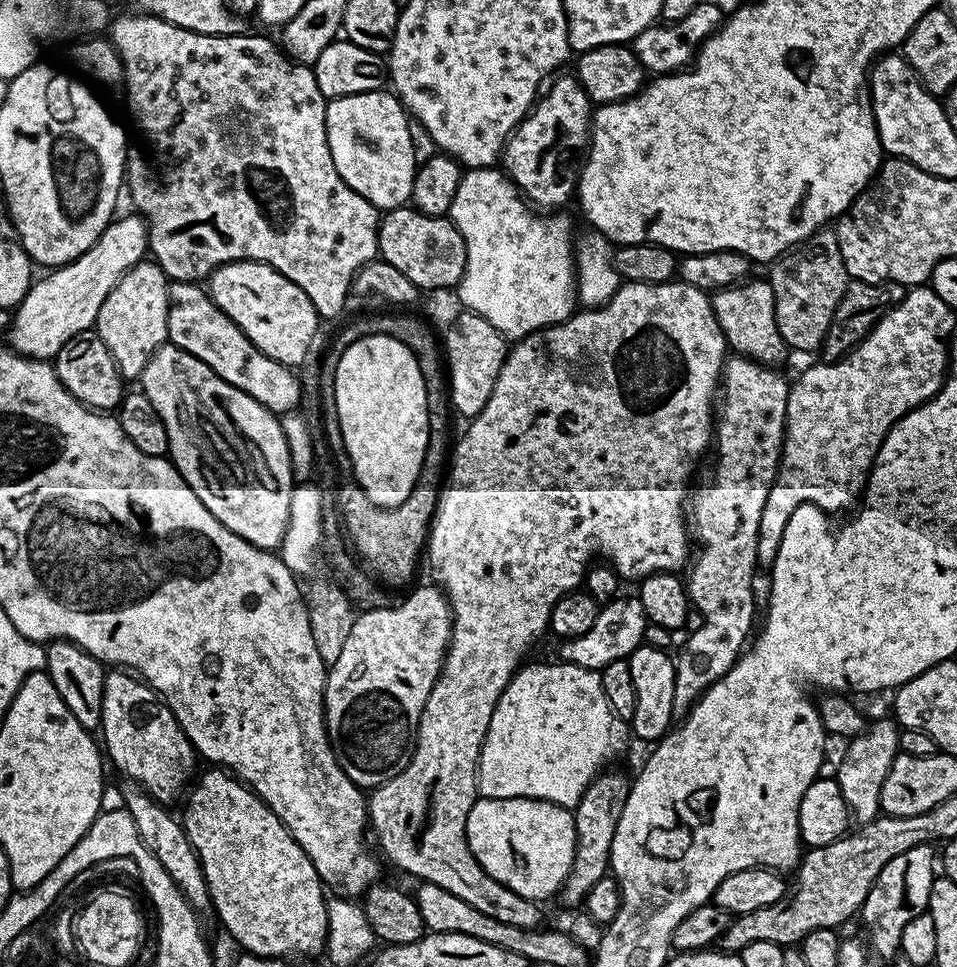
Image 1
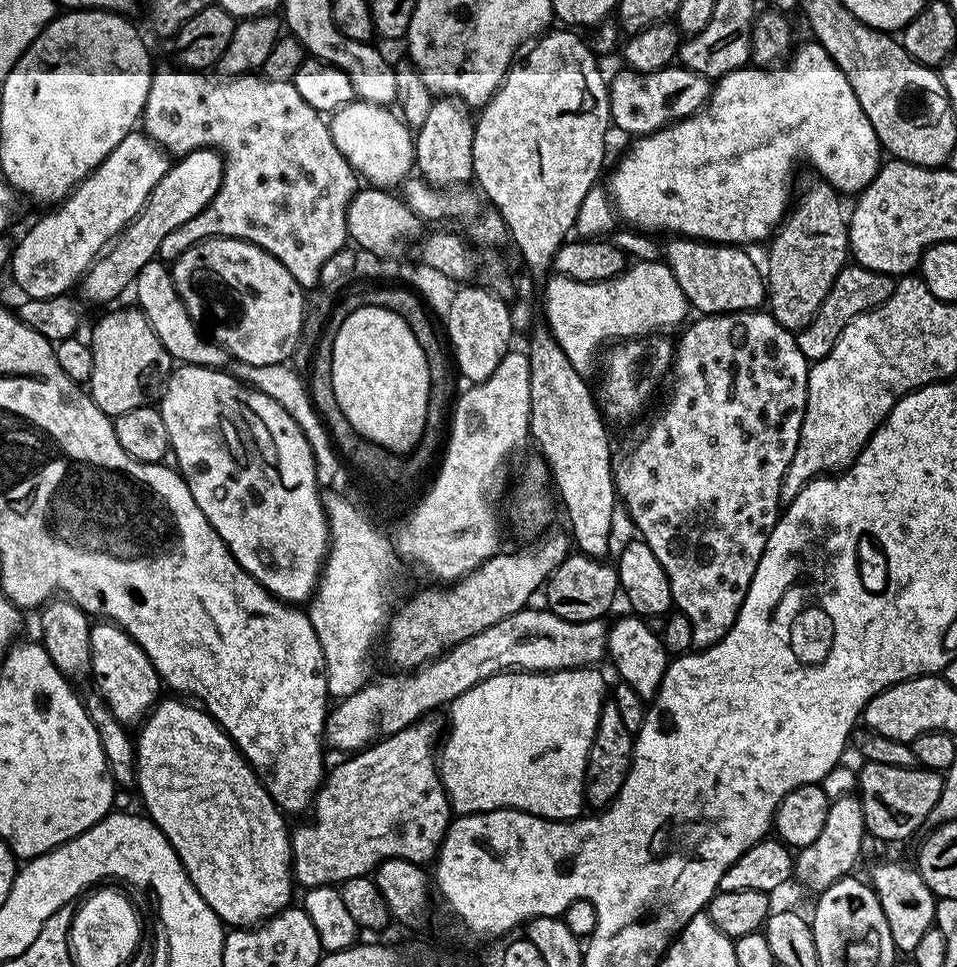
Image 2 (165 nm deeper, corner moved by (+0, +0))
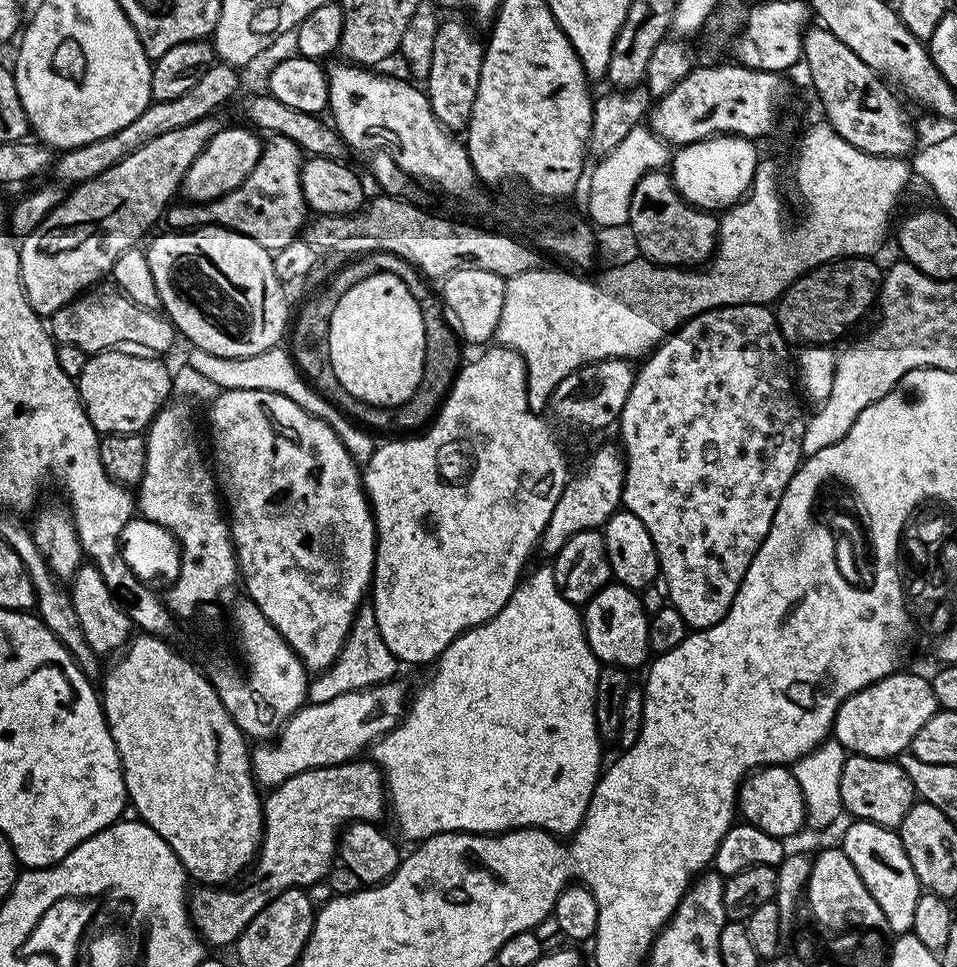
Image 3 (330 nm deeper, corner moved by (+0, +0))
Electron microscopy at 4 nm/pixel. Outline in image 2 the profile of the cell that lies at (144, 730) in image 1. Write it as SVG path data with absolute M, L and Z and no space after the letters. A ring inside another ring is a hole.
M96 622L90 630L90 658L90 676L93 681L96 679L95 691L108 703L110 710L114 710L114 718L125 726L139 725L162 696L160 675L154 670L150 658L146 658L142 646L138 646L138 642L134 642L134 638L118 625Z

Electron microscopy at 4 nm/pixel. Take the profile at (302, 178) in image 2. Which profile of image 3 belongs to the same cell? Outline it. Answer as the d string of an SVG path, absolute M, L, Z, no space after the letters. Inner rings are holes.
M273 135L272 140L263 145L254 170L233 192L210 200L207 204L188 206L192 208L167 209L167 227L172 230L191 230L194 228L229 228L235 232L254 238L262 247L275 250L286 246L301 235L306 224L306 205L302 194L302 178L300 171L306 159L302 149L290 138Z

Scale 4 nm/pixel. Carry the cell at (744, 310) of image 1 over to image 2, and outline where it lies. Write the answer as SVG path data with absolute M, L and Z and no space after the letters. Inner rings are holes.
M673 235L662 244L662 260L674 274L682 294L697 313L718 316L722 312L750 312L766 300L766 276L752 261L751 251L730 244L709 244L686 236Z

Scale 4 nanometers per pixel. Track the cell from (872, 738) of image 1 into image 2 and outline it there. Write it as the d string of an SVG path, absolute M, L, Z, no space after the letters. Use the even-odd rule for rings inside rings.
M855 795L840 796L831 801L826 814L826 826L822 826L818 838L810 846L799 849L794 856L794 880L811 894L824 892L834 882L853 871L852 867L860 860L860 851L864 848L864 815L859 799Z

